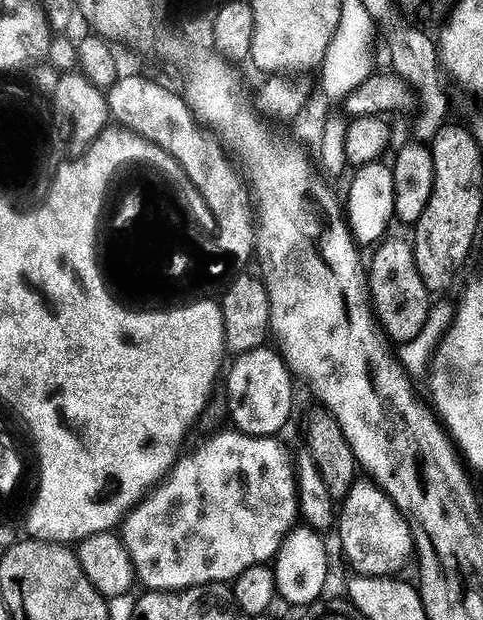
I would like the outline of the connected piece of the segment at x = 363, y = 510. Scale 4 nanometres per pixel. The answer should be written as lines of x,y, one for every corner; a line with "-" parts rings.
356,480
344,497
343,509
339,511
337,532
344,555
349,559
355,573
360,576
388,576
399,563
395,547
408,548
410,529
392,500
372,480

